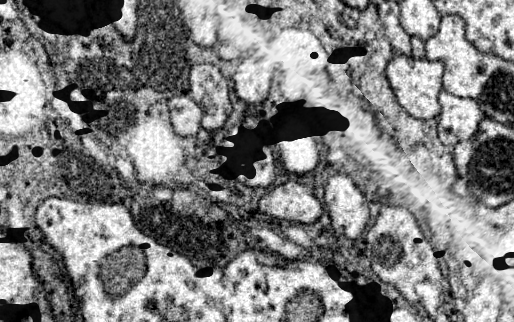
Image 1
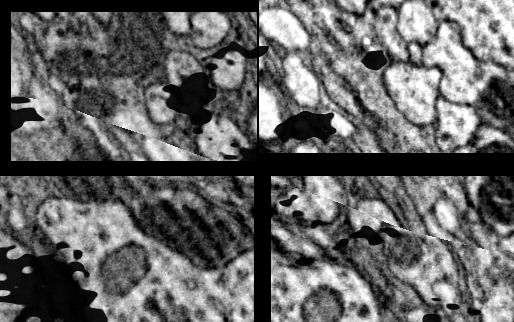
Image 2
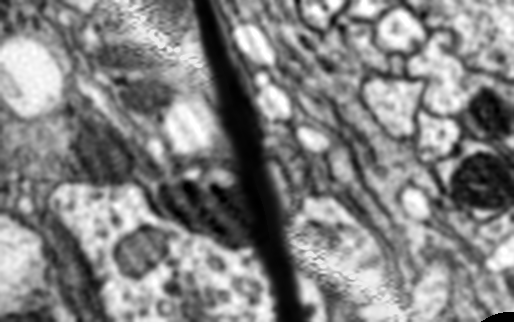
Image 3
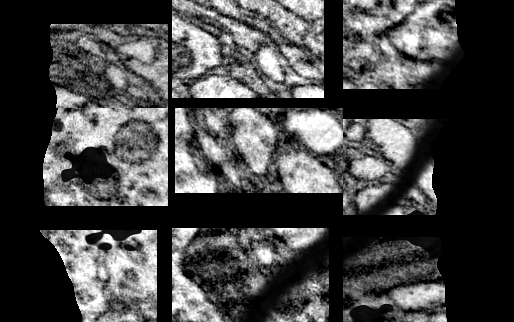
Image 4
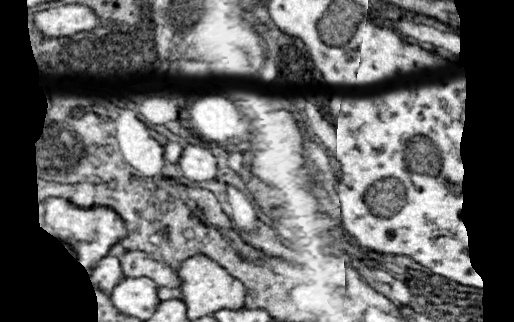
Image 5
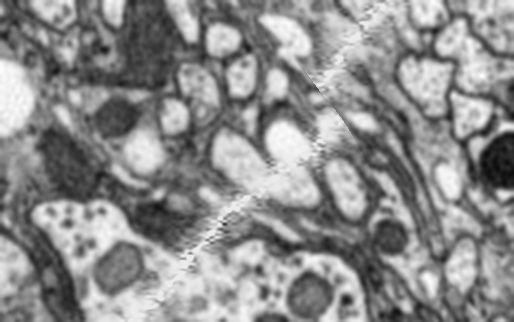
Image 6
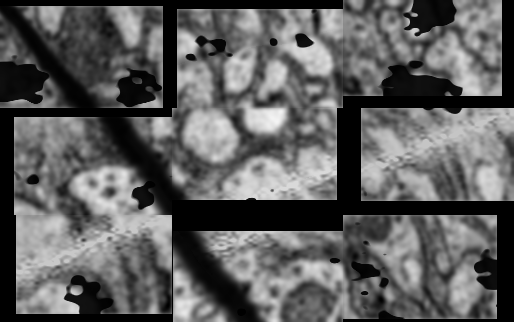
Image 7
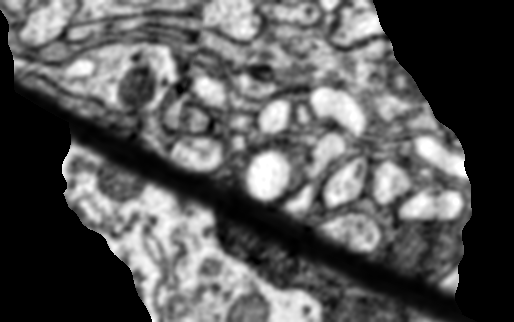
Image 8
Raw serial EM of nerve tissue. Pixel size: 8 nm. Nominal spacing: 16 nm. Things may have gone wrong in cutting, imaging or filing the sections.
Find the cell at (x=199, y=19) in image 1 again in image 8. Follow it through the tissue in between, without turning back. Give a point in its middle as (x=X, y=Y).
(x=435, y=201)

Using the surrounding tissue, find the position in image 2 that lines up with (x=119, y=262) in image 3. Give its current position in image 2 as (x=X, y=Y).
(x=104, y=278)

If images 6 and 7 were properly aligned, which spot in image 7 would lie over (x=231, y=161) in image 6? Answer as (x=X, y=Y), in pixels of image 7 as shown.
(x=204, y=138)

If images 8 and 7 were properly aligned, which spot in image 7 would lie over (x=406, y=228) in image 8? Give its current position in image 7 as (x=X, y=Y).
(x=116, y=44)

